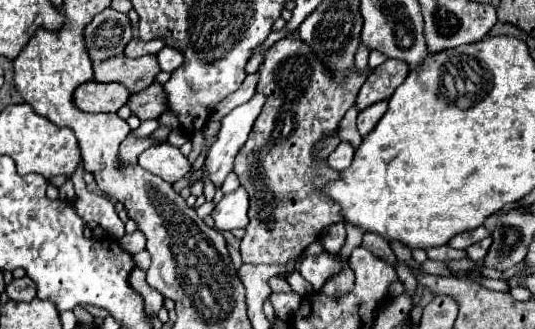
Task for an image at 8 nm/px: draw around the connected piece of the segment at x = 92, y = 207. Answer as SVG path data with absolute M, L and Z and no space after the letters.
M81 160L79 166L77 166L77 172L71 176L71 182L75 184L75 192L77 192L77 198L79 198L77 204L75 204L77 214L87 224L99 224L101 228L105 228L113 236L125 236L125 224L117 216L115 206L105 196L87 192L83 174L85 174L85 166L83 166L83 160Z

